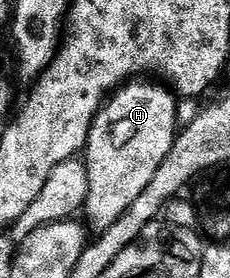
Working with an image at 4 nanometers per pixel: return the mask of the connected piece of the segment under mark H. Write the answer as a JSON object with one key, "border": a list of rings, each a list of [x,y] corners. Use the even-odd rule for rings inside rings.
{"border":[[[135,79],[117,89],[102,102],[102,109],[94,117],[90,134],[86,140],[84,162],[88,175],[88,193],[84,214],[90,220],[89,228],[94,231],[106,230],[144,195],[144,187],[152,183],[152,175],[164,163],[164,155],[172,151],[174,138],[180,130],[177,127],[177,100],[165,84],[154,79]]]}

